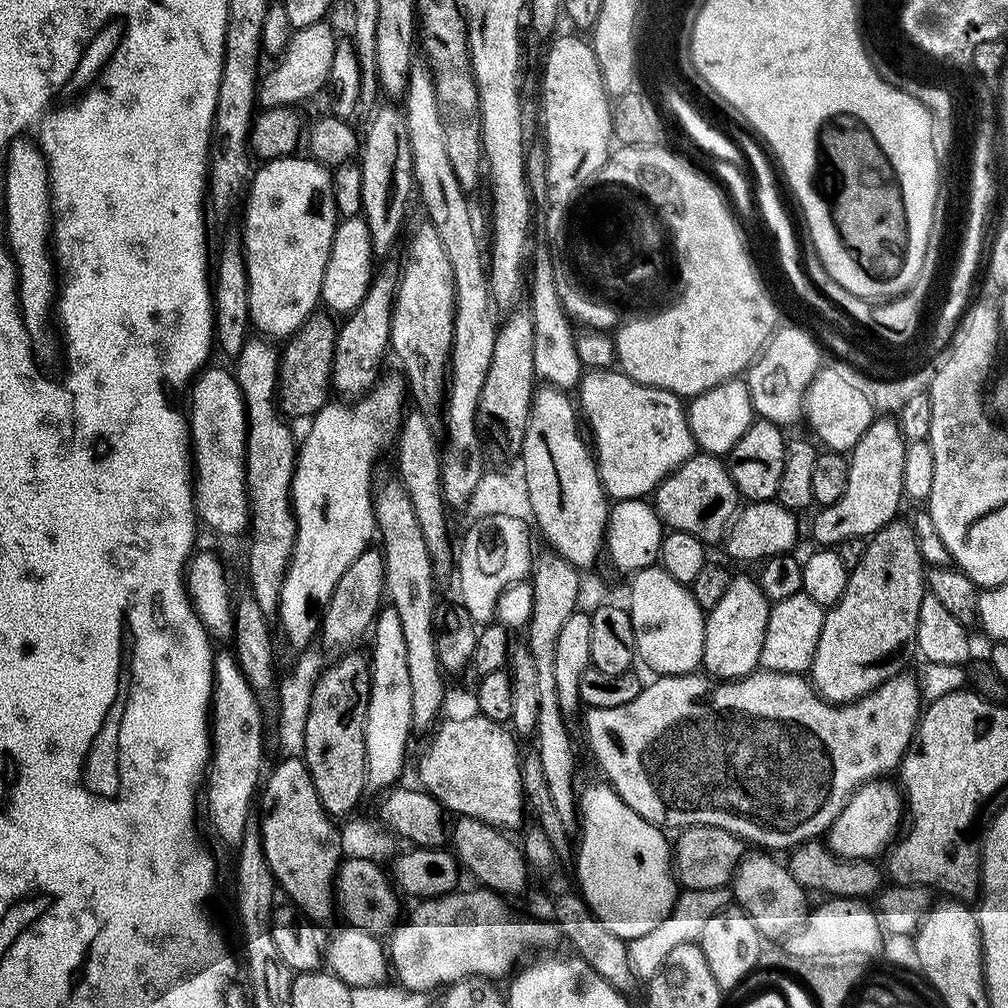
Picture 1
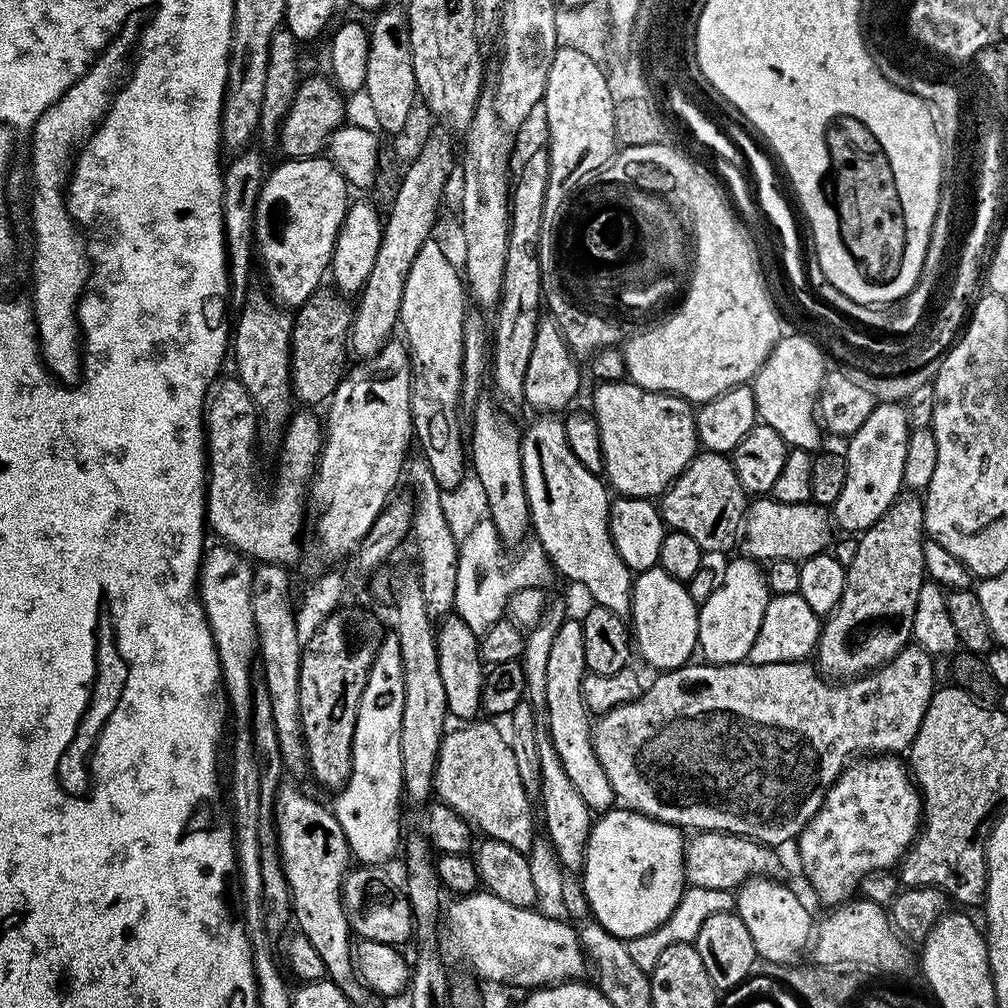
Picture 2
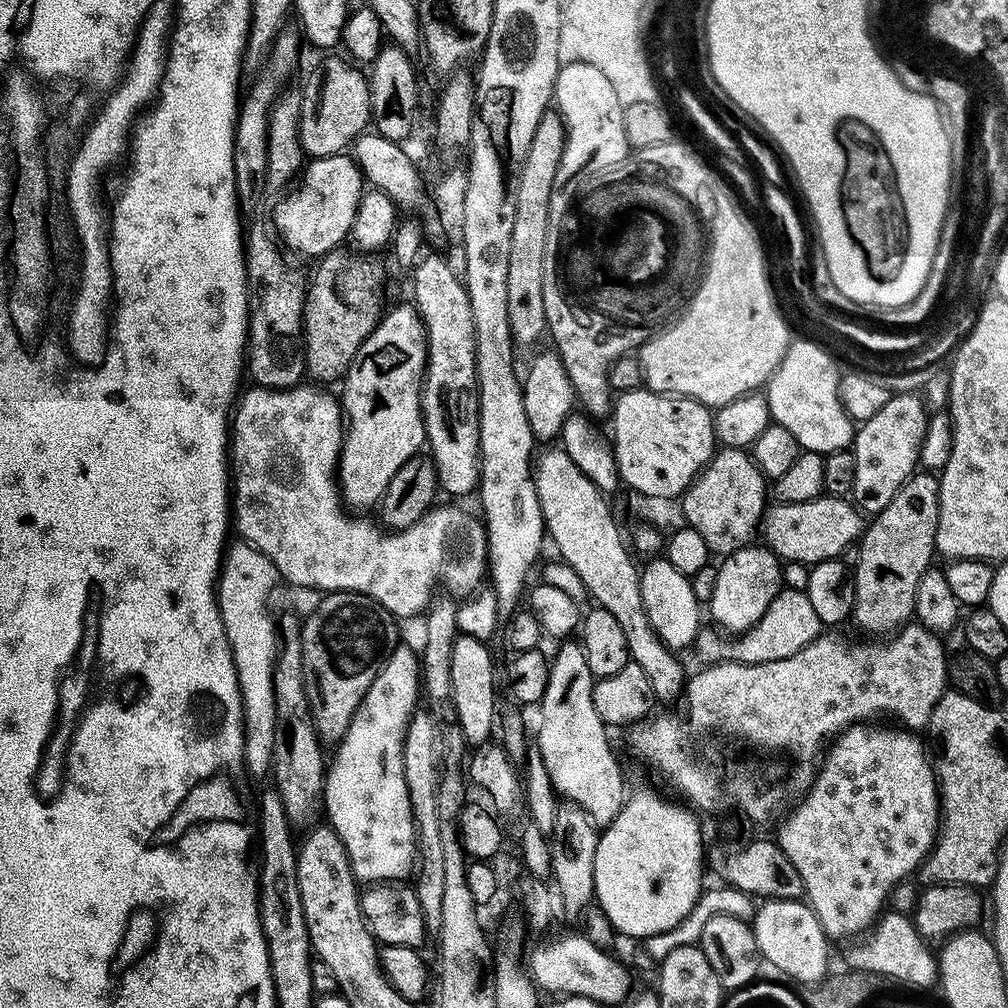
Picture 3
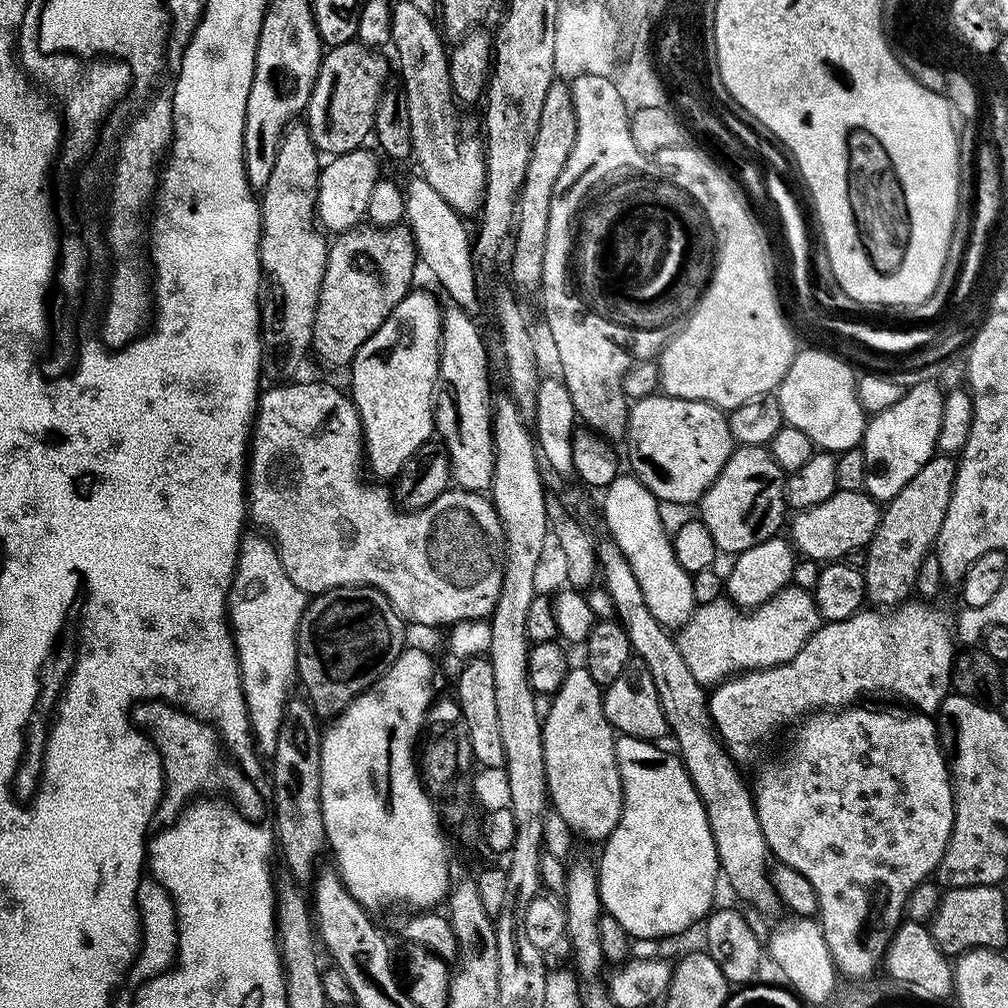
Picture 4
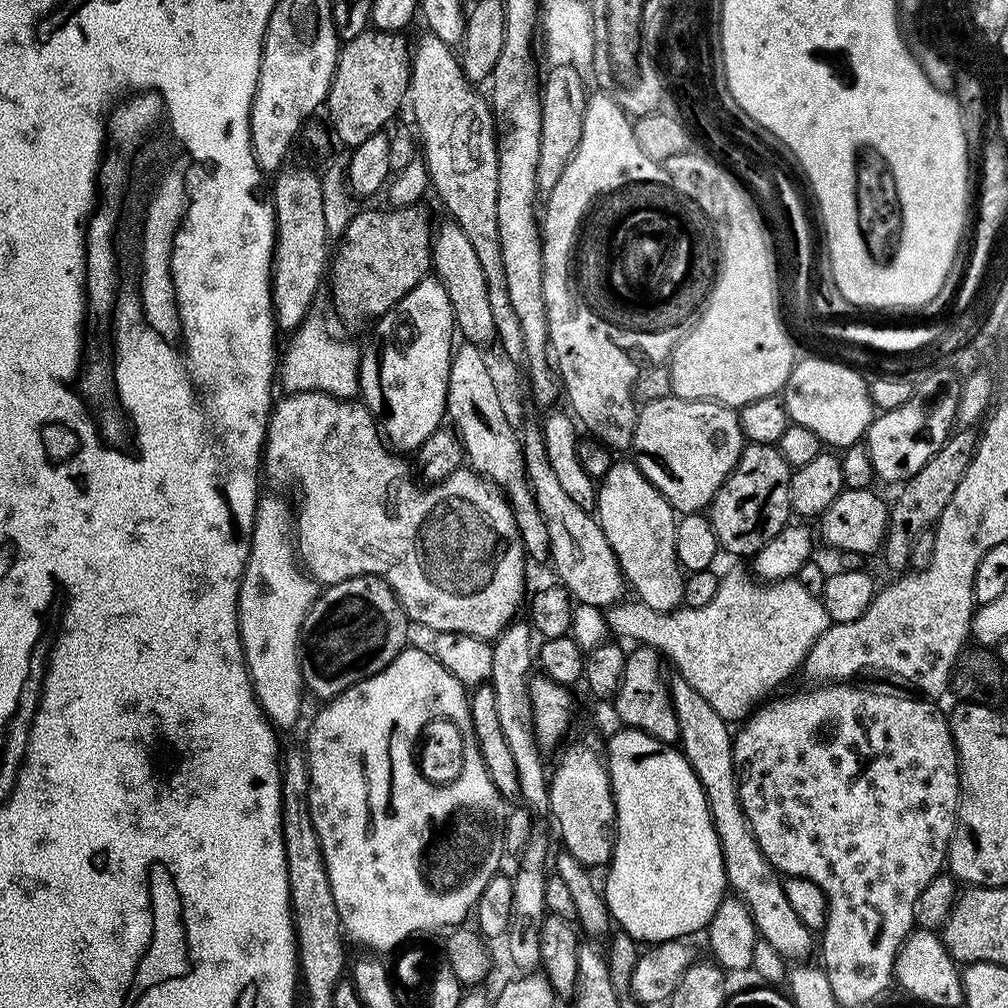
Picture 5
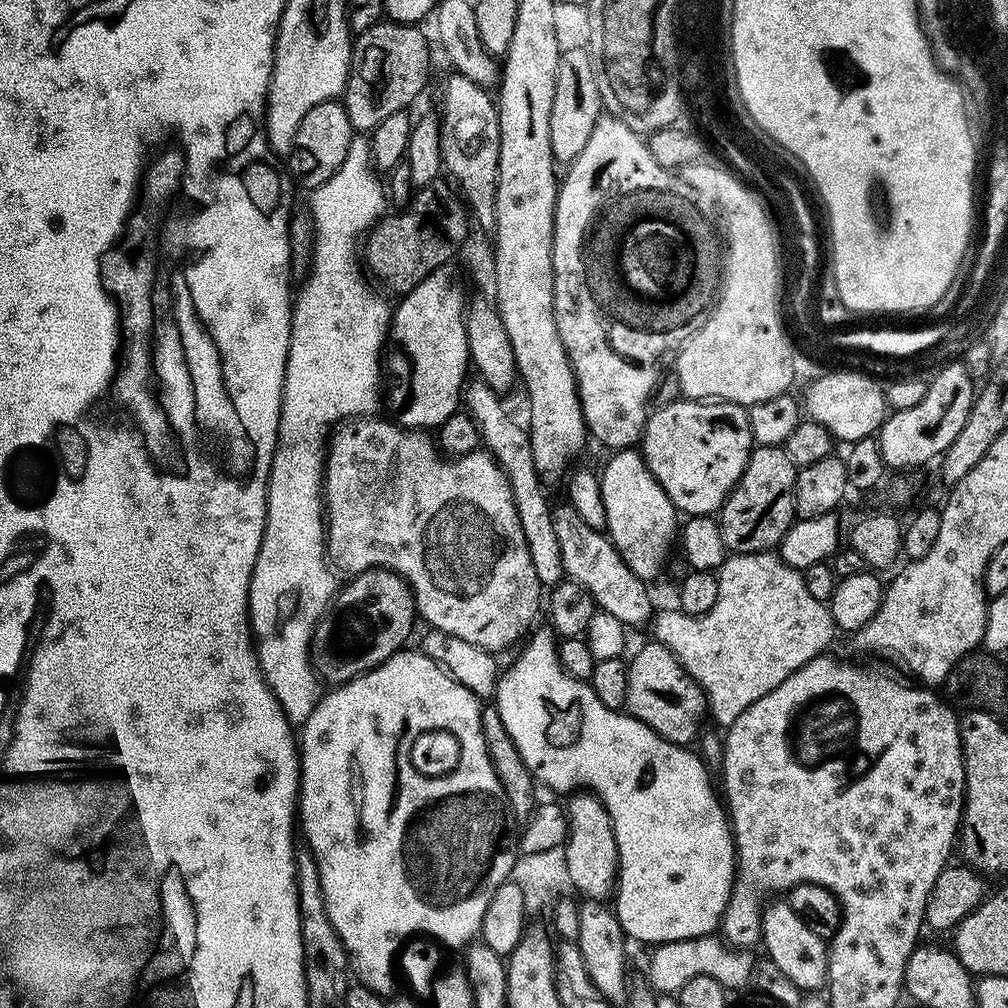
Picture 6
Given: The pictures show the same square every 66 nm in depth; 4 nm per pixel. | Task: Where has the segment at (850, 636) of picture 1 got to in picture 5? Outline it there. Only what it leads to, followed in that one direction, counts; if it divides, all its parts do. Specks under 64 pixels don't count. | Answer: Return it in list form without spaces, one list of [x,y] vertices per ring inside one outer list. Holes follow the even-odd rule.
[[[956,430],[948,440],[930,458],[916,474],[904,481],[896,496],[896,504],[891,505],[888,518],[888,535],[884,538],[882,557],[892,568],[907,569],[913,537],[924,529],[931,529],[939,520],[942,510],[954,498],[954,490],[958,490],[958,482],[962,482],[962,474],[966,474],[966,466],[970,466],[972,456],[976,453],[978,436],[972,430]]]

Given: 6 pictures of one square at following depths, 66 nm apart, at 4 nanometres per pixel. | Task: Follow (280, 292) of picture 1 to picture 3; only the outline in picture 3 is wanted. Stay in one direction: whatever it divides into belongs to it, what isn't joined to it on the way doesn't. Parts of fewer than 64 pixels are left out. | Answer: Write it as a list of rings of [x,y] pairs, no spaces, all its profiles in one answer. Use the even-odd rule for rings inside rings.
[[[343,152],[311,159],[305,165],[297,186],[293,195],[287,193],[280,198],[282,200],[274,208],[272,226],[286,248],[288,246],[292,251],[314,260],[339,247],[344,242],[342,240],[349,237],[357,208],[366,188],[366,181],[359,164],[349,153]]]

